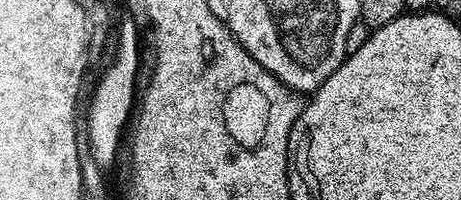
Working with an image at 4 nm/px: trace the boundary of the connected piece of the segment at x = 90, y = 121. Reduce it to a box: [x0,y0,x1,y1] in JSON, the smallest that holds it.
[86,18,139,171]

